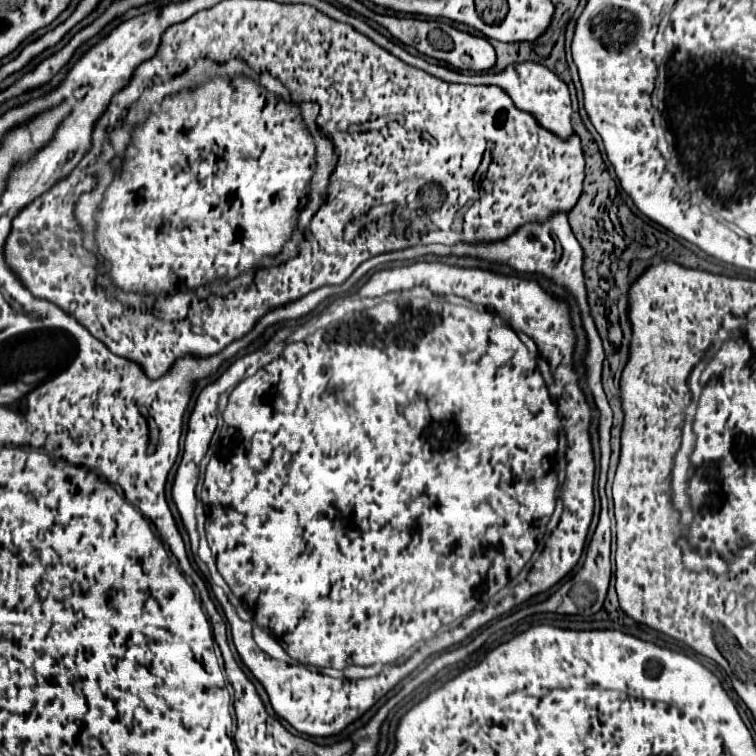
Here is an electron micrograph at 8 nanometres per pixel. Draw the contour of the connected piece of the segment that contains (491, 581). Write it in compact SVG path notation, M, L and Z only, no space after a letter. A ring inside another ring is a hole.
M420 261L420 263L412 263L412 265L402 265L402 267L392 267L392 269L382 269L382 271L378 271L378 273L374 273L374 275L372 275L372 277L370 277L370 281L368 281L368 283L366 283L366 285L364 285L364 287L362 287L362 289L360 289L360 291L356 291L356 292L354 292L354 293L352 293L352 295L348 295L348 296L346 296L346 297L344 297L344 298L339 298L339 299L337 299L337 300L335 300L335 301L334 301L334 302L333 302L333 303L332 303L332 304L331 304L331 305L330 305L330 306L328 306L328 307L327 307L327 308L326 308L326 309L325 309L325 310L324 310L324 311L322 311L322 312L321 312L321 313L320 313L320 314L319 314L319 315L317 315L317 316L316 316L316 320L311 320L311 319L310 319L310 320L309 320L309 322L312 322L312 324L316 324L316 328L319 328L319 329L320 329L320 330L321 330L321 331L316 331L316 333L315 333L315 332L310 332L310 325L311 325L311 324L309 324L309 333L310 333L310 335L308 335L308 337L306 337L306 339L304 339L304 341L300 341L300 343L290 343L290 345L288 345L288 347L286 347L286 349L284 349L284 347L285 347L285 346L286 346L286 345L285 345L285 344L283 344L283 343L274 343L274 339L272 339L272 343L271 343L271 344L270 344L270 343L268 343L268 345L266 345L266 347L264 347L264 349L260 349L260 351L256 351L256 353L250 353L250 355L246 355L246 357L242 357L242 359L238 359L238 361L236 361L236 363L232 363L232 365L230 365L230 367L228 367L228 369L226 369L226 371L224 371L224 375L222 375L222 377L220 377L220 379L218 379L218 381L214 381L214 383L212 383L212 385L208 385L208 387L206 387L206 389L204 389L204 391L202 391L202 393L200 393L200 397L198 397L198 399L196 399L196 405L194 405L194 411L192 411L192 415L190 415L190 423L188 423L188 433L186 433L186 443L184 443L184 455L182 455L182 461L180 461L180 467L178 467L178 471L176 471L176 477L174 477L174 487L172 487L172 497L174 497L174 503L176 503L176 507L178 507L178 511L180 511L180 515L182 515L182 521L184 521L184 525L186 525L186 529L188 529L188 535L189 535L189 539L190 539L190 543L192 543L192 551L194 551L194 553L196 553L196 551L198 551L198 552L197 552L197 556L198 556L198 557L199 557L199 558L200 558L200 560L202 560L202 561L198 561L198 567L200 567L200 571L202 571L202 573L204 573L204 575L206 575L206 577L208 577L208 579L211 579L211 582L212 582L212 583L213 583L213 584L215 584L215 585L212 585L212 591L214 591L214 595L216 595L216 599L218 599L218 603L220 603L220 605L222 605L222 609L224 609L224 615L226 615L226 619L228 619L228 623L230 623L230 631L232 631L232 641L234 641L234 645L236 645L236 651L238 651L238 655L240 655L240 659L242 659L242 663L244 663L244 665L246 665L246 667L248 667L248 669L250 669L250 671L252 671L252 673L254 673L254 677L256 677L256 679L258 679L258 681L260 681L260 683L262 683L262 685L264 685L264 689L266 689L266 693L268 693L268 697L270 697L270 703L272 703L272 707L274 707L274 711L276 711L276 713L278 713L278 715L280 715L280 717L282 717L282 719L286 719L286 721L288 721L288 723L290 723L290 725L292 725L292 727L294 727L294 729L298 729L298 731L300 731L300 733L306 733L306 735L312 735L312 737L328 737L328 735L336 735L336 733L340 733L340 731L342 731L342 729L344 729L344 727L346 727L346 725L348 725L348 723L352 723L352 721L354 721L354 719L358 719L358 717L360 717L360 715L362 715L362 713L364 713L364 711L366 711L366 709L370 709L370 707L372 707L372 705L374 705L374 703L376 703L376 701L378 701L378 699L380 699L380 697L382 697L382 695L386 695L386 693L388 693L388 691L390 691L390 689L392 689L392 687L394 687L394 685L396 685L396 683L398 683L398 681L400 681L400 679L402 679L402 677L406 677L406 675L408 675L408 673L412 673L412 671L414 671L414 669L416 669L416 667L418 667L418 665L420 665L420 663L422 663L422 661L424 661L424 659L426 659L426 657L428 657L428 655L434 655L434 653L440 653L440 651L442 651L442 649L446 649L446 647L450 647L450 645L454 645L454 643L460 643L460 641L464 641L464 639L466 639L466 637L468 637L468 635L470 635L470 633L472 633L472 631L474 631L474 629L478 629L478 627L482 627L482 625L486 625L486 623L488 623L488 621L490 621L490 619L494 619L494 617L498 617L498 615L502 615L502 613L506 613L506 611L508 611L508 609L510 609L510 605L508 605L508 597L506 597L506 599L500 599L500 601L496 601L496 603L492 603L492 601L490 601L490 599L488 599L488 597L492 597L492 595L486 595L486 587L490 587L490 589L502 589L502 587L504 587L504 585L506 585L506 583L508 583L508 579L510 579L510 577L513 577L513 578L511 578L511 579L510 579L510 581L509 581L509 583L508 583L508 587L509 587L509 588L512 588L512 589L508 589L508 593L512 593L512 597L514 597L514 601L516 601L516 599L520 599L520 603L522 603L522 601L526 601L526 599L528 599L528 597L532 597L532 595L536 595L536 593L542 593L542 591L546 591L546 589L550 589L550 587L552 587L552 585L554 585L554 583L558 583L558 581L560 581L560 579L562 579L562 577L564 577L564 575L566 575L566 573L570 573L570 571L572 571L572 567L574 567L574 565L576 565L576 563L578 563L578 559L580 559L580 555L582 555L582 549L584 549L584 541L586 541L586 535L588 535L588 527L590 527L590 521L592 521L592 513L594 513L594 495L592 495L592 479L594 479L594 459L592 459L592 447L590 447L590 435L588 435L588 427L590 427L590 407L588 407L588 403L586 403L586 399L584 399L584 395L582 395L582 391L580 391L580 387L578 387L578 383L576 383L576 385L574 385L574 369L572 369L572 351L574 351L574 333L572 333L572 325L570 325L570 309L568 309L568 305L566 305L566 303L562 303L562 301L558 301L558 299L554 299L554 297L550 297L550 295L548 295L548 293L546 293L546 291L544 291L544 289L540 289L540 287L538 287L538 283L536 283L536 281L530 281L530 279L522 279L522 277L512 277L512 275L500 275L500 273L492 273L492 271L482 271L482 269L462 269L462 267L452 267L452 265L446 265L446 263L424 263L424 261ZM420 285L424 285L424 287L428 287L428 289L430 289L430 290L429 290L429 294L420 294L420 297L417 297L417 298L418 298L418 299L417 299L417 298L416 298L416 297L412 297L412 296L411 296L411 295L410 295L410 294L408 294L408 293L405 293L405 292L400 292L400 291L394 291L394 292L392 292L392 289L414 289L414 287L420 287ZM400 294L402 294L402 295L408 295L408 296L409 296L409 297L408 297L408 301L406 301L406 302L405 302L405 301L404 301L404 300L403 300L403 299L402 299L402 297L401 297L401 295L400 295ZM444 295L458 295L458 297L462 297L462 299L465 299L465 301L464 301L464 302L462 302L462 303L463 303L463 304L461 304L461 305L459 305L459 304L454 304L454 305L450 305L450 303L444 303L444 301L442 301L442 303L441 303L441 298L442 298L442 297L444 297ZM473 303L480 303L480 306L483 306L483 305L484 305L484 307L486 307L486 309L488 309L488 311L490 311L490 313L486 313L486 311L484 311L484 313L482 313L482 311L476 311L476 309L477 309L477 306L479 306L479 305L475 305L475 304L473 304ZM492 313L496 313L496 315L500 315L500 317L504 317L504 321L508 321L508 325L512 325L512 329L516 329L516 331L522 331L522 333L519 333L519 337L520 337L520 339L521 339L521 341L520 341L520 339L518 339L518 335L516 335L516 333L514 333L514 331L512 331L512 329L510 329L510 327L508 327L508 325L506 325L506 323L504 323L504 321L502 321L502 319L500 319L500 317L496 317L496 315L492 315ZM524 344L525 344L525 345L526 345L526 347L527 347L527 348L528 348L528 349L529 349L529 350L530 350L530 351L531 351L531 352L532 352L532 353L534 353L534 355L535 355L535 356L536 356L536 358L539 358L539 353L540 353L540 355L542 355L542 357L544 357L544 359L546 359L546 360L544 360L544 359L541 359L541 360L538 360L538 362L539 362L539 363L537 363L537 366L538 366L538 367L540 367L540 368L538 368L538 367L536 367L536 359L534 359L534 357L532 357L532 353L530 353L530 351L528 351L528 349L526 349L526 347L524 347ZM544 381L545 381L545 382L546 382L546 383L548 383L548 382L554 382L554 395L552 395L552 397L554 397L554 399L555 399L555 402L556 402L556 404L557 404L557 406L558 406L558 410L559 410L559 412L560 412L560 413L561 413L561 414L562 414L562 418L561 418L561 424L560 424L560 427L561 427L561 428L562 428L562 429L564 429L564 430L563 430L563 432L562 432L562 431L560 431L560 432L559 432L559 444L558 444L558 423L560 423L560 419L558 419L558 411L556 411L556 405L554 405L554 401L552 401L552 399L550 399L550 395L548 395L548 389L546 389L546 385L544 385ZM230 389L234 389L234 391L232 391L232 393L230 393L230 399L228 399L228 405L226 405L226 409L224 409L224 421L223 421L223 419L222 419L222 418L221 418L221 416L220 416L220 417L219 417L219 418L218 418L218 401L220 401L220 395L222 395L222 393L226 393L226 391L230 391ZM554 453L556 453L556 457L557 457L557 458L556 458L556 459L555 459L555 460L556 460L556 463L555 463L555 466L554 466L554 468L555 468L555 470L556 470L556 471L557 471L557 473L558 473L558 477L556 477L556 471L554 471L554 469L552 469L552 471L550 471L550 461L554 461ZM201 489L202 489L202 501L204 501L204 505L203 505L203 503L202 503L202 502L201 502L201 501L199 501L199 506L198 506L198 507L199 507L199 508L197 508L197 509L196 509L196 503L198 503L198 499L196 499L196 490L201 490ZM230 589L232 589L232 593L234 593L234 595L238 595L238 597L240 597L240 599L242 599L242 605L244 605L244 607L246 607L246 609L248 609L248 611L250 611L250 613L252 613L252 615L254 615L254 621L256 621L256 623L258 623L258 625L262 625L262 627L264 627L264 629L268 629L268 631L270 631L270 633L272 633L272 635L274 635L274 637L276 637L276 639L278 639L278 641L276 641L276 639L274 639L274 637L272 637L272 635L270 635L270 633L266 633L266 631L264 631L264 629L262 629L262 627L258 627L258 625L254 625L254 637L252 637L252 625L250 625L250 623L244 623L244 621L242 621L242 619L240 619L240 617L238 617L238 613L236 613L236 609L234 609L234 607L232 607L232 605L230 605L230 601L228 601L228 599L230 599L230 598L231 598L231 599L232 599L232 601L234 601L234 599L233 599L233 598L232 598L232 595L231 595L231 594L232 594L232 593L231 593L231 591L230 591Z

